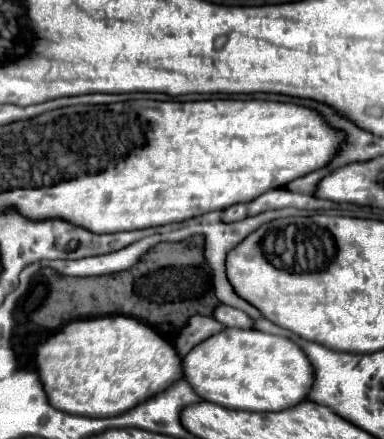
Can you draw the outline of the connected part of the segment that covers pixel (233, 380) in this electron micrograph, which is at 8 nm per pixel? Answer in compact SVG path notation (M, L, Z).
M225 328L197 344L181 358L183 378L201 400L235 410L277 412L307 398L313 384L313 368L303 350L283 336L253 328Z

